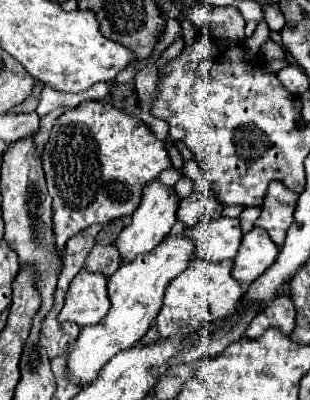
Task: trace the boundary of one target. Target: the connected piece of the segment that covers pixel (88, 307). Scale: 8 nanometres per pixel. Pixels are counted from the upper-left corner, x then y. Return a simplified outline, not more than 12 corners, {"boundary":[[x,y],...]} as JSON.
{"boundary":[[83,268],[59,320],[91,326],[111,302],[107,278]]}

